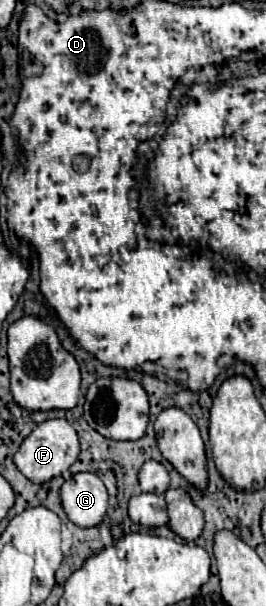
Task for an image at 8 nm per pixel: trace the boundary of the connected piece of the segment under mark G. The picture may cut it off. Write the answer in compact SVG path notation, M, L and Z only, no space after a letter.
M96 473L72 475L64 481L60 497L68 519L78 527L94 527L106 515L108 493Z

